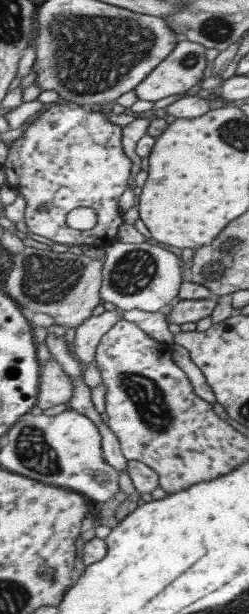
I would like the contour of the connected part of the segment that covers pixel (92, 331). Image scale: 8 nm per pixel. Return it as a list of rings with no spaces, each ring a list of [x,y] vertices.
[[[119,309],[106,310],[99,316],[90,316],[74,329],[74,359],[85,368],[94,360],[96,346],[100,337],[116,322],[120,321],[122,312]]]

